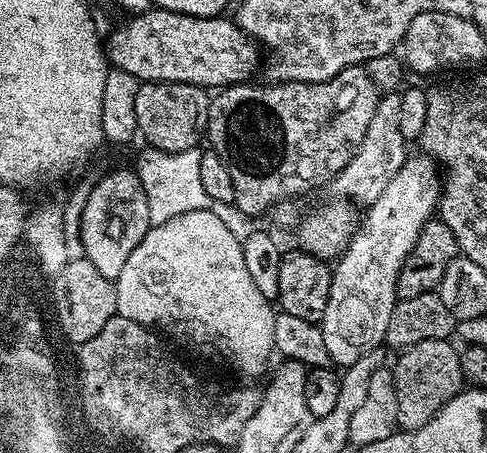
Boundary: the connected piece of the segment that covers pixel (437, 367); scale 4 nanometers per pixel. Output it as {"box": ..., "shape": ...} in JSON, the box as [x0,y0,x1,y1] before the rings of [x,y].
{"box":[391,339,465,431],"shape":[[[448,339],[418,341],[418,345],[403,348],[391,368],[398,397],[398,427],[401,431],[417,431],[446,406],[459,391],[465,390],[460,351],[451,347]]]}

